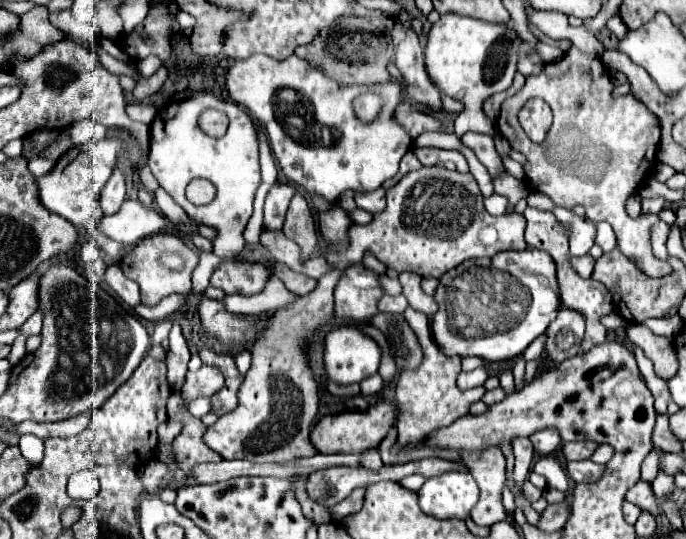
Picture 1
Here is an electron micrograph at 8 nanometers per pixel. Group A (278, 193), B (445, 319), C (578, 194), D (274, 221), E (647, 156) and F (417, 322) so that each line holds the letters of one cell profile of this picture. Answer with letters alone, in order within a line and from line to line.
A D
B
C E
F

